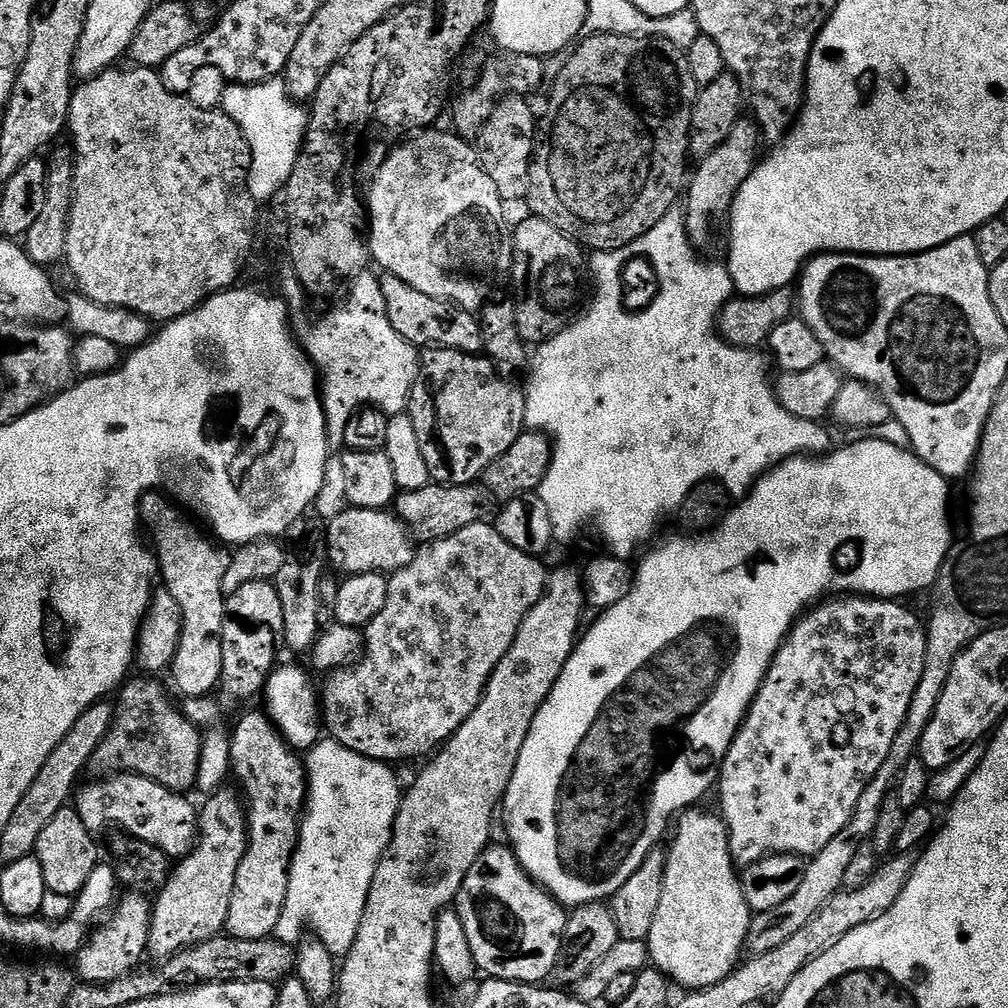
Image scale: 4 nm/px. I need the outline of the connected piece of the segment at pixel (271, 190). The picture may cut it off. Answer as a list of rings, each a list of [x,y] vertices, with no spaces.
[[[283,79],[263,80],[260,84],[229,83],[222,94],[220,108],[242,130],[250,146],[252,161],[248,171],[250,194],[258,202],[272,200],[283,193],[294,166],[298,163],[308,129],[308,112],[303,103],[293,100]]]

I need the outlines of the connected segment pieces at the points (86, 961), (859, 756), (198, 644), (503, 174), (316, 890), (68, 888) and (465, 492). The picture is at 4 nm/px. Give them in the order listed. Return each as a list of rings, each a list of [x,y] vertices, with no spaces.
[[[128,890],[125,892],[128,893],[125,896],[123,893],[117,899],[110,915],[91,933],[90,939],[78,953],[78,959],[80,959],[79,979],[85,984],[105,984],[114,978],[122,978],[127,972],[141,967],[143,960],[140,959],[148,952],[148,931],[152,921],[152,904],[149,897],[148,900],[144,897],[147,895],[143,891]]]
[[[836,594],[831,598],[825,599],[823,602],[817,603],[811,610],[805,611],[804,615],[792,625],[791,632],[789,632],[784,643],[780,645],[775,658],[772,659],[772,665],[768,668],[768,672],[760,684],[758,694],[753,698],[752,704],[748,707],[748,715],[740,723],[740,729],[736,732],[736,737],[730,746],[730,750],[724,755],[724,763],[720,765],[720,774],[718,777],[720,808],[718,807],[718,812],[724,824],[728,827],[728,845],[732,851],[732,858],[736,861],[737,865],[747,866],[757,864],[762,857],[777,856],[780,852],[793,852],[795,856],[805,858],[814,857],[822,850],[822,846],[826,846],[826,842],[830,842],[830,838],[834,838],[838,834],[838,830],[842,830],[842,826],[846,826],[846,822],[850,822],[850,814],[854,814],[854,806],[858,806],[858,797],[861,796],[862,790],[866,790],[870,778],[874,778],[874,774],[878,774],[878,769],[882,767],[882,762],[886,762],[886,754],[890,754],[890,746],[894,746],[894,738],[898,734],[900,727],[904,724],[906,714],[910,710],[910,702],[914,698],[914,690],[918,690],[918,682],[922,678],[922,670],[924,669],[924,659],[928,653],[928,633],[926,631],[925,621],[923,619],[920,621],[910,609],[903,608],[900,604],[903,603],[897,602],[896,600],[869,598],[861,594]]]
[[[163,491],[145,492],[140,499],[143,527],[156,531],[158,572],[162,577],[163,587],[175,598],[182,610],[180,645],[172,659],[170,675],[177,690],[181,692],[181,697],[208,698],[217,691],[222,674],[226,603],[224,579],[230,556],[227,551],[223,552],[225,549],[211,535],[203,536],[190,521],[184,520],[183,514],[185,515]]]
[[[505,95],[494,106],[486,126],[482,126],[480,135],[474,141],[474,147],[480,154],[480,164],[490,174],[498,194],[505,201],[523,201],[528,194],[528,175],[536,146],[537,113],[532,113],[529,101],[522,96]]]
[[[322,738],[313,748],[307,749],[306,807],[300,821],[300,840],[292,853],[286,906],[282,918],[278,918],[275,939],[295,945],[305,935],[304,927],[309,924],[316,931],[313,932],[315,939],[322,941],[332,956],[343,958],[354,946],[366,898],[374,882],[374,870],[378,870],[378,862],[388,848],[402,799],[402,787],[388,768],[391,767],[385,761],[354,754],[354,750],[346,750],[346,746],[331,738]]]
[[[65,806],[58,810],[58,814],[54,814],[54,818],[50,818],[46,830],[38,834],[34,855],[38,862],[42,862],[42,875],[46,877],[46,886],[53,897],[75,898],[80,895],[86,882],[90,882],[90,874],[94,874],[96,865],[102,860],[96,849],[96,840],[97,837],[86,826],[86,822],[82,822],[75,807]]]
[[[429,482],[422,486],[422,490],[400,492],[394,501],[394,512],[421,541],[431,542],[487,519],[492,510],[492,500],[493,493],[478,484],[444,485]]]

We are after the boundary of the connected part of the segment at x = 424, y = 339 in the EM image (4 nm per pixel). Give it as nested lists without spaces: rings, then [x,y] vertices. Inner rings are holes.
[[[380,276],[382,286],[382,298],[386,298],[386,314],[390,318],[390,326],[406,338],[406,342],[416,345],[417,349],[425,348],[453,348],[459,352],[484,352],[482,342],[482,326],[479,315],[475,312],[467,312],[447,300],[430,298],[430,294],[422,294],[422,290],[414,290],[402,278]]]

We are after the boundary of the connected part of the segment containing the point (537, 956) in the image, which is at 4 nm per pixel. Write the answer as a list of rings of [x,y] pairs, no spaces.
[[[495,844],[485,848],[470,866],[454,910],[462,918],[476,967],[485,977],[540,984],[552,976],[569,913],[529,876],[511,847]]]

